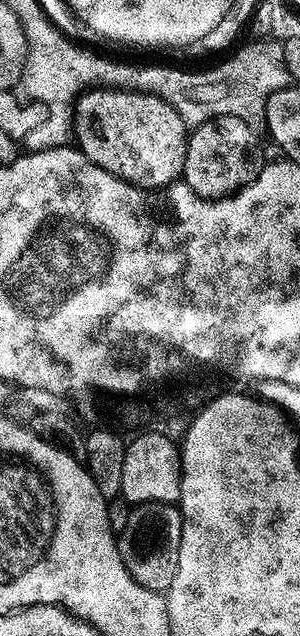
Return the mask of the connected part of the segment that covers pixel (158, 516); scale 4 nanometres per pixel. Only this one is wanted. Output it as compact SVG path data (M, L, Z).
M146 502L135 505L129 511L126 522L118 529L116 545L122 558L122 566L138 582L138 586L146 586L146 590L154 590L161 594L167 593L176 569L176 555L182 520L176 504L162 502Z

